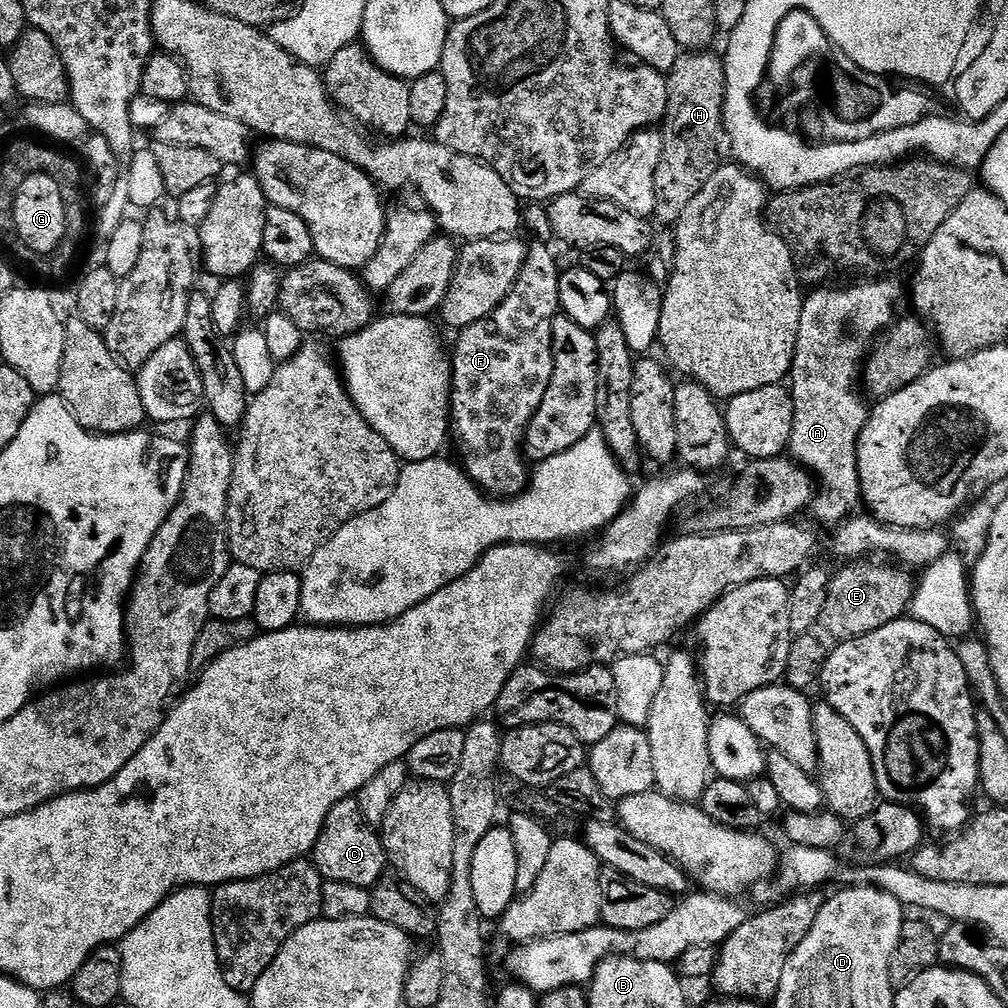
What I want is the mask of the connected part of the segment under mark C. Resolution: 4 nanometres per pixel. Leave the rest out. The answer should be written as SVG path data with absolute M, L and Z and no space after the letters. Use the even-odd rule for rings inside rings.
M355 798L338 802L318 834L318 842L312 847L310 859L325 880L350 882L350 886L362 886L371 890L386 875L388 855L384 853L381 833L362 814Z

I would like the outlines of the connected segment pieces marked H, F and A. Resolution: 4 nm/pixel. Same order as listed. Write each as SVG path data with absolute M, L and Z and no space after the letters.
M685 51L674 62L668 77L668 109L662 121L664 145L658 161L658 174L654 174L656 191L655 223L674 226L686 206L710 182L710 178L722 167L720 140L725 139L724 95L726 94L726 70L723 59L715 51Z
M531 241L527 249L528 252L526 258L523 260L522 270L519 271L518 278L514 282L510 294L506 294L506 298L498 306L498 310L490 313L477 327L465 328L457 335L460 337L456 340L456 353L452 352L450 356L452 374L450 436L452 440L456 439L456 444L460 447L461 454L464 455L462 467L468 473L468 477L480 487L482 492L487 492L489 496L497 498L520 496L524 493L525 488L528 487L530 464L526 459L525 453L522 451L524 437L527 436L530 422L534 418L538 406L542 406L542 398L546 398L546 390L550 386L550 378L554 370L552 324L555 322L556 317L561 315L560 299L558 298L558 282L560 281L560 273L562 270L551 252L553 249L540 241Z
M872 278L867 282L852 282L849 288L828 288L832 286L820 286L815 290L809 291L804 296L804 305L802 306L802 322L798 322L798 342L794 350L794 362L792 363L792 371L790 373L790 391L792 393L792 401L794 402L794 430L790 434L790 442L788 443L788 452L791 459L797 464L807 468L812 473L815 483L818 485L816 489L816 497L812 499L810 505L810 513L820 524L832 524L831 526L839 526L853 515L861 507L862 497L860 494L860 475L858 474L858 466L856 465L856 447L858 446L858 438L860 431L866 426L868 421L868 413L870 404L862 395L862 369L865 367L869 351L873 344L876 343L878 337L885 330L892 327L897 319L896 307L900 304L900 295L905 295L906 288L896 281L896 278Z

